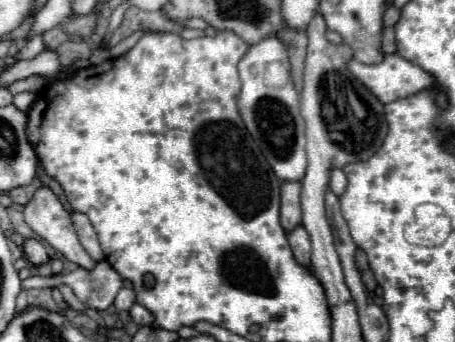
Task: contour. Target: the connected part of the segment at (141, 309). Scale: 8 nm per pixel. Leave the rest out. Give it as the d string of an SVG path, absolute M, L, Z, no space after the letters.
M133 304L133 308L129 310L129 314L135 320L135 324L139 324L139 326L147 326L147 324L155 322L153 314L145 306L139 306L139 304Z

